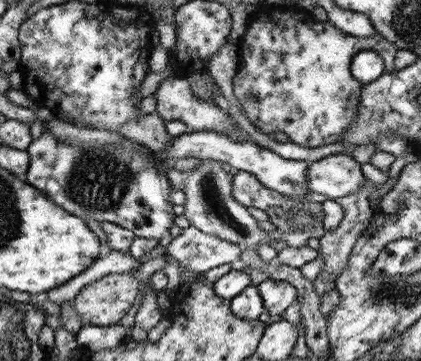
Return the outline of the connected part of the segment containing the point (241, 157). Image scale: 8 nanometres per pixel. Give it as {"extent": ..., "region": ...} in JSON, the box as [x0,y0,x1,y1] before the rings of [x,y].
{"extent":[159,130,308,196],"region":[[[209,130],[203,131],[187,131],[178,137],[173,137],[169,141],[169,145],[165,149],[159,151],[163,154],[167,161],[172,163],[179,158],[189,158],[189,156],[197,159],[213,159],[227,162],[233,170],[243,170],[253,176],[263,185],[274,190],[275,192],[285,194],[287,196],[304,196],[307,190],[307,178],[305,178],[305,171],[308,164],[301,160],[287,160],[275,154],[269,149],[260,147],[250,140],[244,143],[236,143],[234,140],[227,138],[223,134],[211,132]]]}

